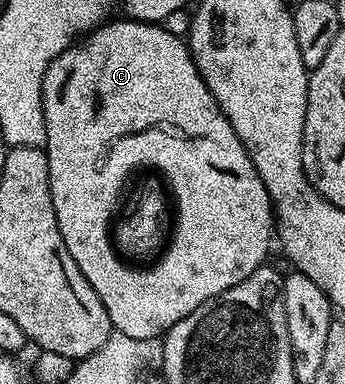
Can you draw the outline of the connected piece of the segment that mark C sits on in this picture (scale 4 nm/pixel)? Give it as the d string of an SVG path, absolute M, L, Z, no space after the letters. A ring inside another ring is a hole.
M120 17L114 23L110 21L102 22L93 28L76 44L74 53L66 53L55 57L47 65L47 73L43 77L43 117L47 125L47 137L43 148L47 161L49 162L49 184L51 185L51 205L55 205L55 221L59 221L59 233L63 237L63 245L67 245L67 253L75 257L75 265L87 277L91 289L99 293L99 301L107 309L107 317L111 317L113 330L116 334L135 337L136 339L147 339L150 341L164 336L183 317L195 313L199 305L219 297L219 293L227 293L231 285L239 285L239 281L247 281L255 269L259 269L266 262L269 255L269 246L275 243L275 220L273 217L273 200L270 199L247 149L243 149L243 141L231 129L231 121L219 109L211 89L203 81L203 77L198 73L197 66L193 60L193 54L189 52L189 44L184 38L172 35L169 31L164 31L164 26L155 23L138 23L136 19ZM137 162L157 163L164 171L174 178L174 187L180 198L181 212L179 218L179 229L176 240L170 249L166 259L157 268L147 273L134 273L125 265L124 258L111 246L108 241L107 217L110 216L110 206L115 198L115 193L127 181L127 173L130 166Z

